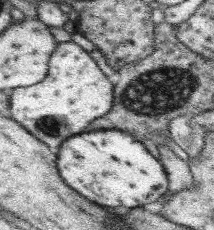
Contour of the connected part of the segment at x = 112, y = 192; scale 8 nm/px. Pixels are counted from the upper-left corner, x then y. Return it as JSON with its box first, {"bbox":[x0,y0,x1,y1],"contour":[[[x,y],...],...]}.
{"bbox":[59,129,169,207],"contour":[[[109,129],[71,137],[61,145],[59,169],[65,181],[81,195],[107,207],[141,207],[161,199],[169,190],[168,173],[163,163],[131,133]]]}

